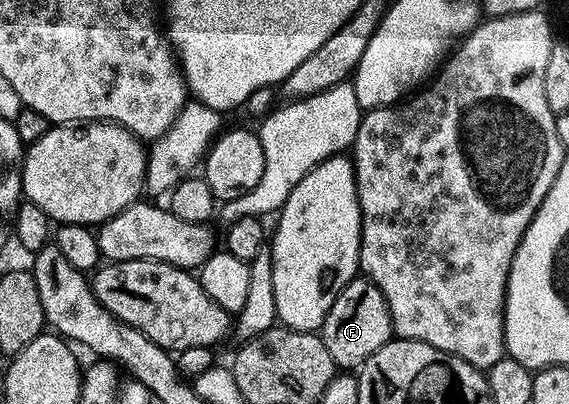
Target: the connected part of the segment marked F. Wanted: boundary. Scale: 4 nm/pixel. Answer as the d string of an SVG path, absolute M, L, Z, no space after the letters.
M354 282L334 302L334 310L326 318L318 333L320 345L341 370L355 370L364 365L383 344L388 343L387 316L378 294L361 282Z

